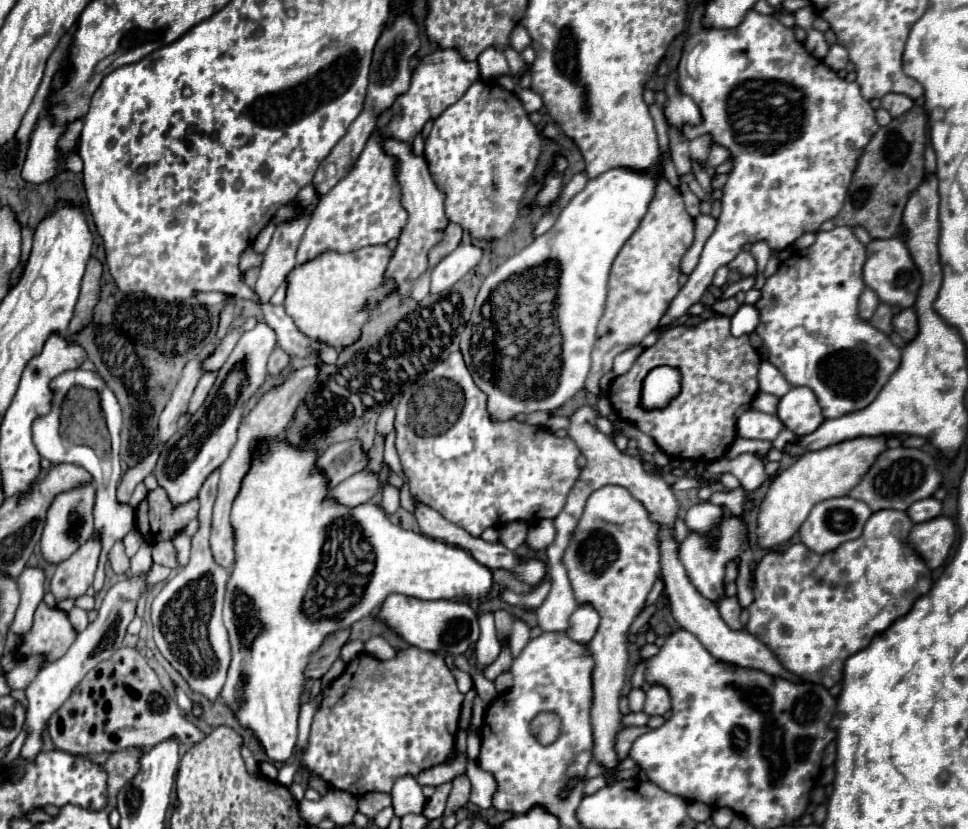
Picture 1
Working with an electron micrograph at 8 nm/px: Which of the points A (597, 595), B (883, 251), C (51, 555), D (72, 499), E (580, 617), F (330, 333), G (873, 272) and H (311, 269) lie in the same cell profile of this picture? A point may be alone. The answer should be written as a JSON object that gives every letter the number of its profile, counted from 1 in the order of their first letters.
{"A":1,"B":2,"C":3,"D":3,"E":4,"F":5,"G":2,"H":5}

